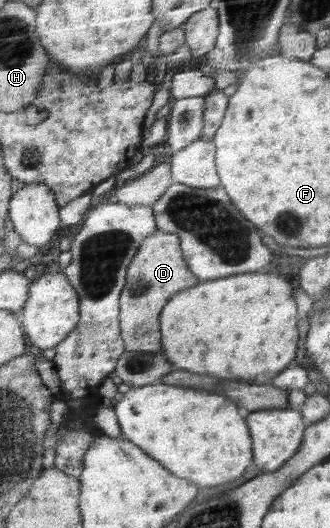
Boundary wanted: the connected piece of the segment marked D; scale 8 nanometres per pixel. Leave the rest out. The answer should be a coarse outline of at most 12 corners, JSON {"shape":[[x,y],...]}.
{"shape":[[159,230],[121,297],[127,351],[162,352],[164,306],[202,280]]}

